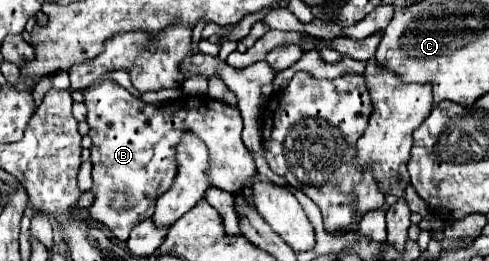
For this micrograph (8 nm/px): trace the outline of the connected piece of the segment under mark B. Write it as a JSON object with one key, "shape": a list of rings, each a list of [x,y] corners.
{"shape":[[[106,79],[102,85],[94,89],[84,91],[86,107],[88,107],[88,135],[92,137],[92,147],[90,147],[90,163],[92,163],[92,193],[94,193],[94,203],[88,207],[90,219],[106,225],[114,239],[126,241],[132,227],[138,225],[144,219],[150,219],[154,213],[156,199],[166,193],[174,177],[178,173],[178,163],[176,163],[176,145],[180,143],[180,137],[184,131],[196,133],[204,145],[208,147],[210,153],[210,171],[208,179],[214,187],[236,193],[242,189],[242,183],[256,173],[256,165],[252,155],[242,143],[242,117],[236,107],[230,107],[226,103],[214,101],[208,95],[186,95],[182,101],[174,101],[168,105],[148,105],[140,97],[132,95],[130,91],[122,89],[116,85],[112,79]]]}

